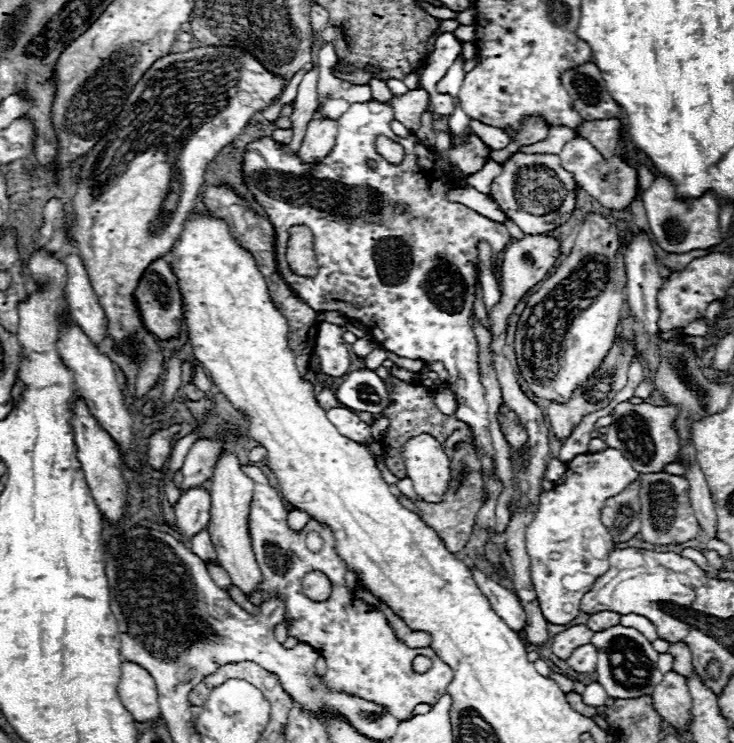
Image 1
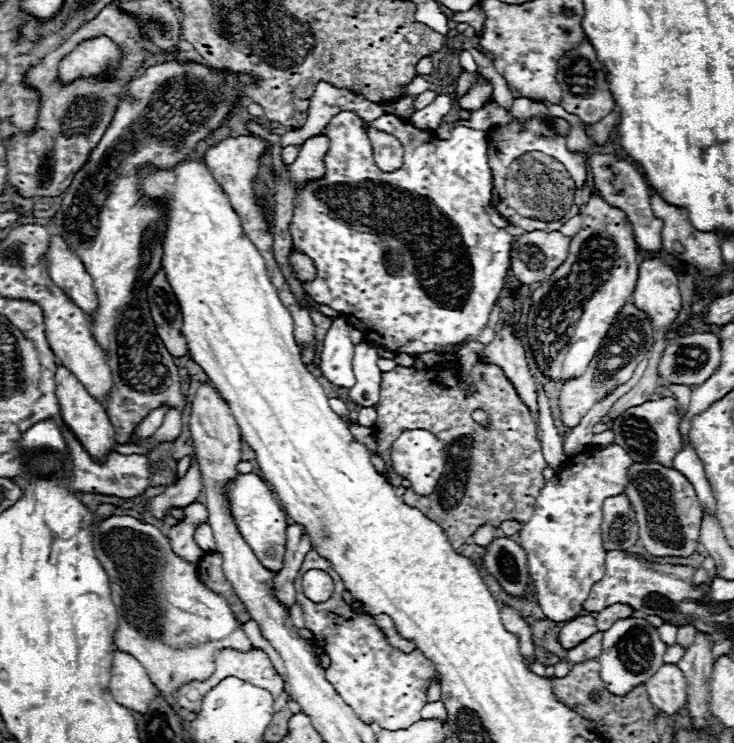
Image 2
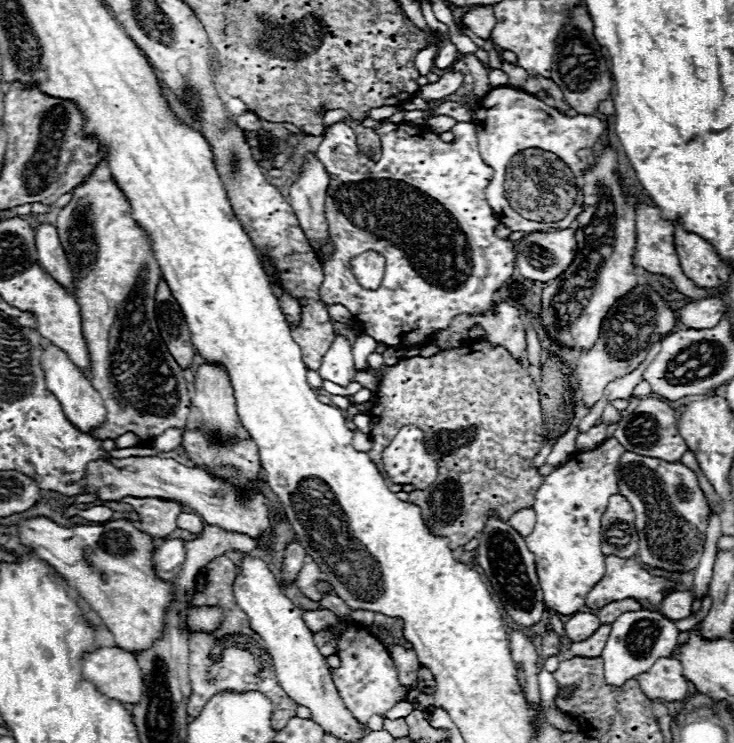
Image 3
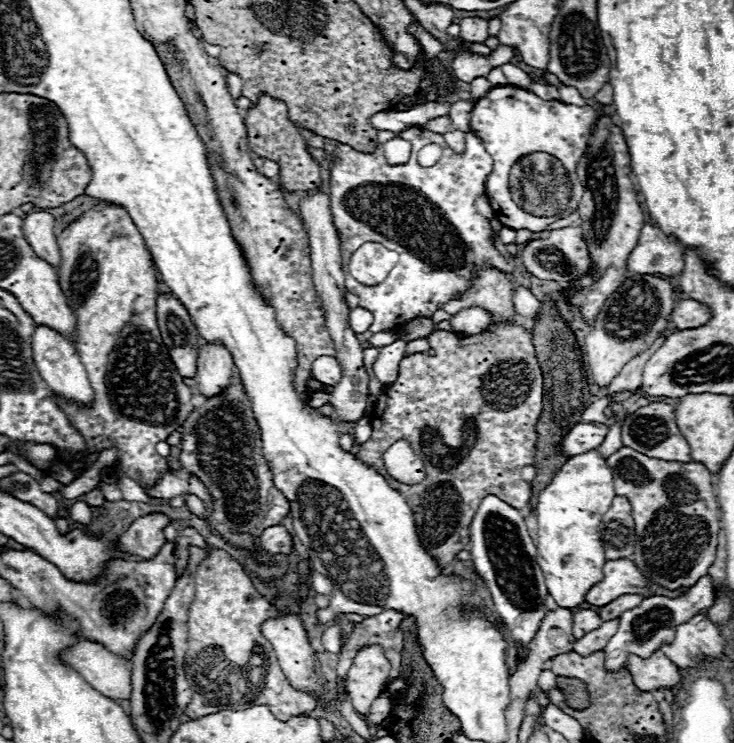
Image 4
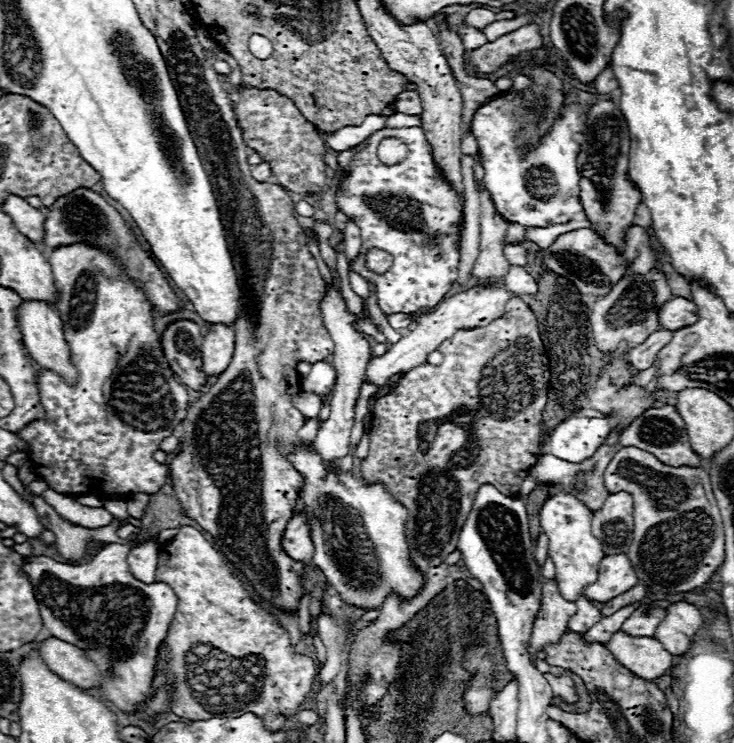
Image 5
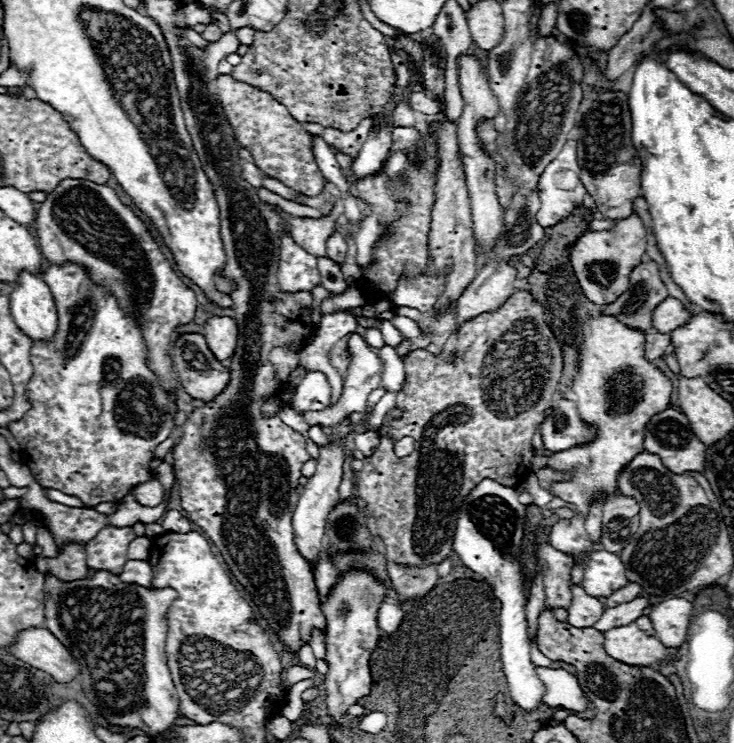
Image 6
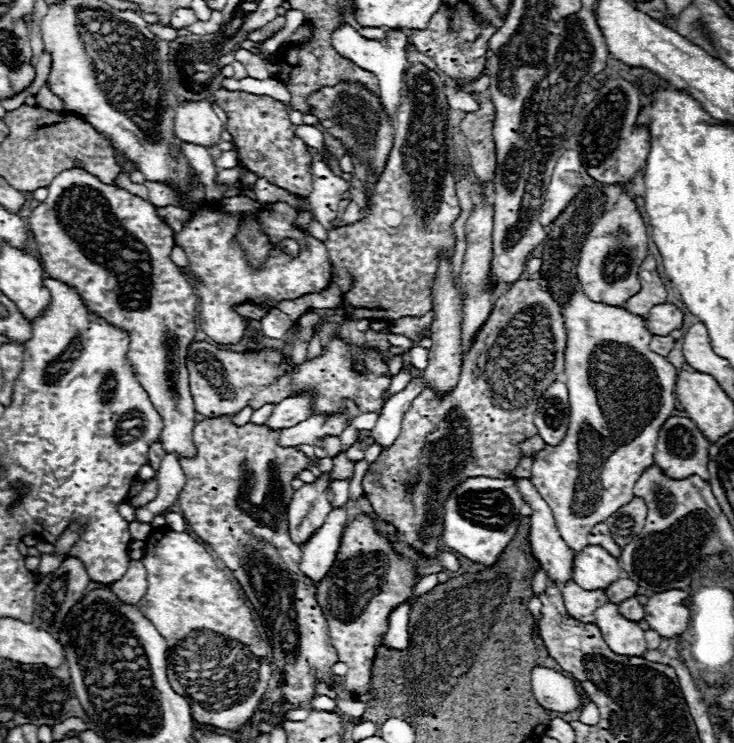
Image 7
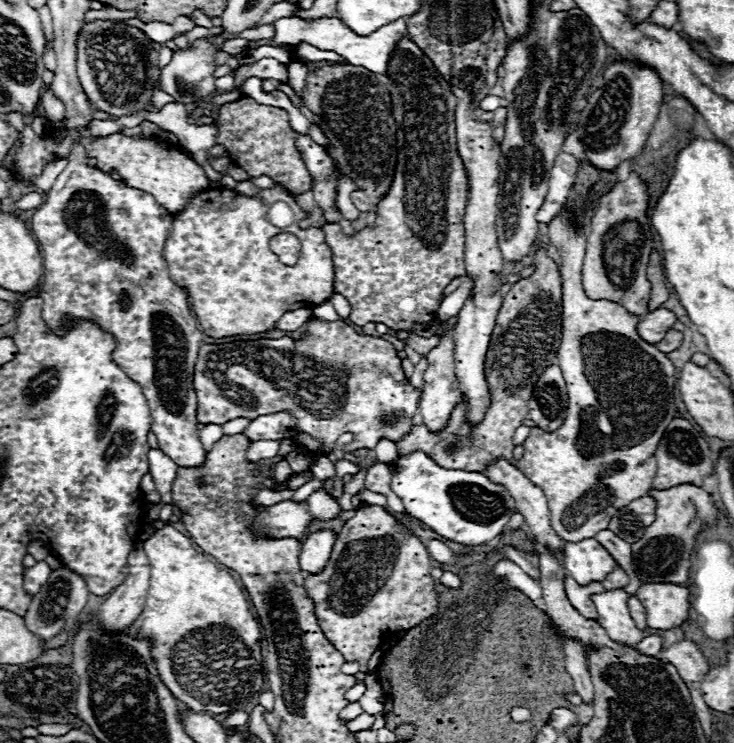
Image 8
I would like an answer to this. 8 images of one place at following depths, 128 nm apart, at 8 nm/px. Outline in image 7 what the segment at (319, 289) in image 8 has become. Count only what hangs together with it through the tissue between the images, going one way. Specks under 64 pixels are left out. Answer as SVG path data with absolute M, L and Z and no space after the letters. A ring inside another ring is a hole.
M208 202L204 208L200 208L190 222L182 228L182 232L176 236L176 244L184 248L190 260L190 272L198 274L202 278L202 284L198 284L190 272L188 278L194 282L194 288L202 300L200 306L200 328L216 342L216 344L236 344L242 340L246 322L240 314L236 314L230 306L232 304L244 304L250 302L248 298L260 298L260 296L270 296L270 302L264 302L260 306L272 308L280 300L294 300L304 294L320 292L328 286L330 280L330 264L328 264L328 250L326 246L312 238L302 234L294 226L294 216L296 210L290 208L288 204L276 202L272 204L274 212L268 214L268 210L262 210L260 222L262 222L262 232L270 236L274 242L274 250L270 252L270 258L266 266L260 272L252 272L244 260L242 248L234 242L234 234L238 230L238 220L224 216L222 210L218 208L218 202ZM292 238L300 246L300 254L296 258L280 252L280 240Z

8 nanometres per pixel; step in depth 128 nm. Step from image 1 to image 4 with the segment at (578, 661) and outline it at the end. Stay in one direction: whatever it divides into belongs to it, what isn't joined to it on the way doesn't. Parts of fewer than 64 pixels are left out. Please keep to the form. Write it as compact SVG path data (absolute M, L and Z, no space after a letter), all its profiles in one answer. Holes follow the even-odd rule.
M618 618L604 622L600 628L596 628L592 632L584 634L582 638L578 638L574 642L574 652L578 652L580 656L590 656L592 652L604 650L608 640L616 634L616 628L618 628Z

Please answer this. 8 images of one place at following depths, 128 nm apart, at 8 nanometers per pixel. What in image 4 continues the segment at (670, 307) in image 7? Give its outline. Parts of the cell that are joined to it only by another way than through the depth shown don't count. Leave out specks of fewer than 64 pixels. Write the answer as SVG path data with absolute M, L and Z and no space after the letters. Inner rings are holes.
M680 300L670 316L670 324L678 330L686 330L686 328L700 328L704 324L708 324L712 318L712 310L698 302L698 300Z

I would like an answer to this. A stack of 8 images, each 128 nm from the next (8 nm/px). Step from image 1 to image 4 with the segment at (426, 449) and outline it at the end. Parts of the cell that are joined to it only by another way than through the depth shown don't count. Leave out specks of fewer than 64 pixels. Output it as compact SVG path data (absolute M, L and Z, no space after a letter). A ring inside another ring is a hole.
M398 440L394 442L384 454L382 454L386 472L402 482L402 484L418 484L426 478L424 464L422 460L414 454L412 444L408 440Z

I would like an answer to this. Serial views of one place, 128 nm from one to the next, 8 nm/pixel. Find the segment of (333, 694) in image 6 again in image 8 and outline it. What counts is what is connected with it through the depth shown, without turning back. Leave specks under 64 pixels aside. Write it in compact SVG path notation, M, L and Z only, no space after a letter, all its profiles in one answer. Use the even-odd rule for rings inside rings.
M362 506L356 510L356 516L350 518L338 532L328 566L316 576L308 574L304 588L308 588L308 596L312 596L316 604L316 616L320 620L322 632L328 636L328 642L342 652L346 662L358 662L360 672L368 672L366 664L374 650L390 640L400 628L408 630L436 612L438 596L434 592L430 570L432 558L426 546L412 536L408 528L396 522L382 506Z

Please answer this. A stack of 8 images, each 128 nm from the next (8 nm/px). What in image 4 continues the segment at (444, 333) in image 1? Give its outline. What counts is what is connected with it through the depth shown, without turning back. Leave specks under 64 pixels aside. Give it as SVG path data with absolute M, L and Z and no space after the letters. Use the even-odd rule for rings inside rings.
M412 126L398 134L380 130L378 142L384 144L400 136L412 144L406 164L390 166L382 154L366 156L338 144L330 160L330 212L338 230L342 248L342 272L346 276L346 292L360 298L360 308L372 312L374 322L370 332L398 332L410 320L430 318L446 302L456 300L458 294L470 290L470 280L484 266L494 266L502 274L514 270L514 256L504 258L490 242L490 224L476 210L478 196L484 194L484 184L492 172L492 158L486 154L482 142L466 132L466 150L456 154L446 146L440 134ZM436 142L444 154L434 166L420 166L416 160L424 144ZM366 242L378 242L388 250L398 252L396 266L378 286L364 286L348 272L350 254Z

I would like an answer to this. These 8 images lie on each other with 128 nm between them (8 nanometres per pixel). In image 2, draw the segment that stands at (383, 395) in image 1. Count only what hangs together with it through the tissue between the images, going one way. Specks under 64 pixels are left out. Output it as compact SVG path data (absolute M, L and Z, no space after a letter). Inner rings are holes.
M362 342L354 350L354 376L356 384L348 388L346 400L356 406L376 406L380 402L380 370L376 366L378 346Z

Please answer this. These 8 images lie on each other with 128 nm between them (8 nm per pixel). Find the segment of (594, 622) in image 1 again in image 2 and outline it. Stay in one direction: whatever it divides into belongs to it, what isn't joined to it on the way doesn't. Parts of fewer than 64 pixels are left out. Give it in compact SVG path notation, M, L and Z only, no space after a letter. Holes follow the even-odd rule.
M614 604L614 606L608 606L604 608L602 612L596 612L594 618L596 618L596 628L600 632L608 630L616 620L622 620L622 618L630 618L632 616L632 608L628 608L626 604Z

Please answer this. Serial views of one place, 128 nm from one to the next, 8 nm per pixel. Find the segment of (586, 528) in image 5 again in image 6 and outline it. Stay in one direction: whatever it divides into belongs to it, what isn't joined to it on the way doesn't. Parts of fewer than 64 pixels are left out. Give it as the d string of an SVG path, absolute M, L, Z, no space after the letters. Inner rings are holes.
M574 510L572 518L558 518L550 532L552 548L568 554L574 558L574 564L580 564L580 554L594 548L586 528L584 516Z

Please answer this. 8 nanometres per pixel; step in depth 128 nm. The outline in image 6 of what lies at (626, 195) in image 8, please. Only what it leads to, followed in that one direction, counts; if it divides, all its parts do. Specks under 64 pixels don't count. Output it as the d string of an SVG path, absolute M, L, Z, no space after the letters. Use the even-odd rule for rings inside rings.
M636 214L618 220L616 228L612 232L586 232L582 234L570 248L570 262L572 270L578 278L580 288L584 290L584 296L594 304L610 304L624 292L628 286L628 276L632 268L636 268L642 262L642 256L646 252L646 232Z

